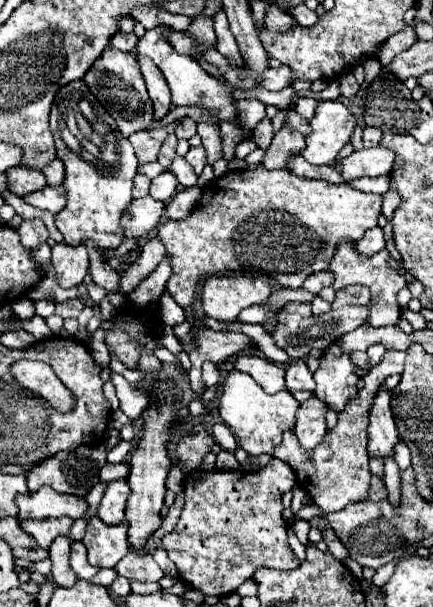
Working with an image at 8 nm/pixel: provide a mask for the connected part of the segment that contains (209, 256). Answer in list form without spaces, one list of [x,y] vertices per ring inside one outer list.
[[[263,165],[259,169],[229,171],[203,187],[203,197],[197,209],[183,221],[167,221],[157,229],[157,239],[165,245],[167,259],[171,263],[171,277],[165,291],[183,309],[191,307],[195,301],[195,291],[211,275],[241,275],[257,279],[275,279],[287,289],[299,289],[303,281],[329,267],[335,255],[335,247],[343,239],[359,241],[367,229],[377,227],[381,217],[383,195],[363,193],[353,189],[349,183],[329,185],[323,181],[299,179],[287,171],[267,171]]]

